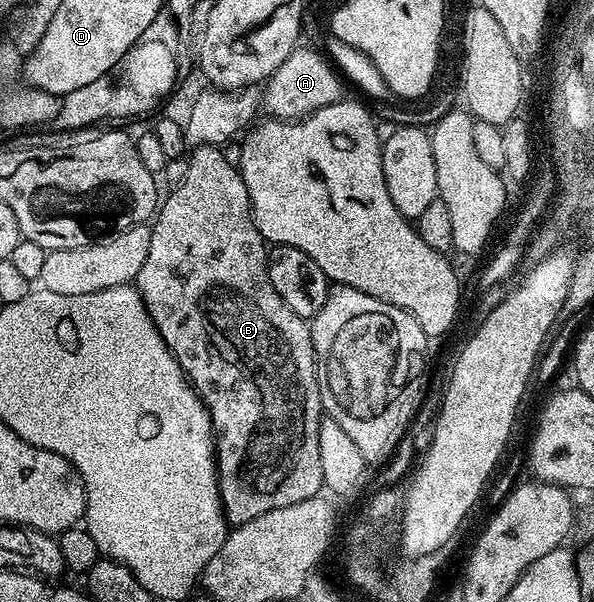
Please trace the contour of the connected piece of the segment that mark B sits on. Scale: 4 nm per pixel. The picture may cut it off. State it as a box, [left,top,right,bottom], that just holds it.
[134,145,325,525]

